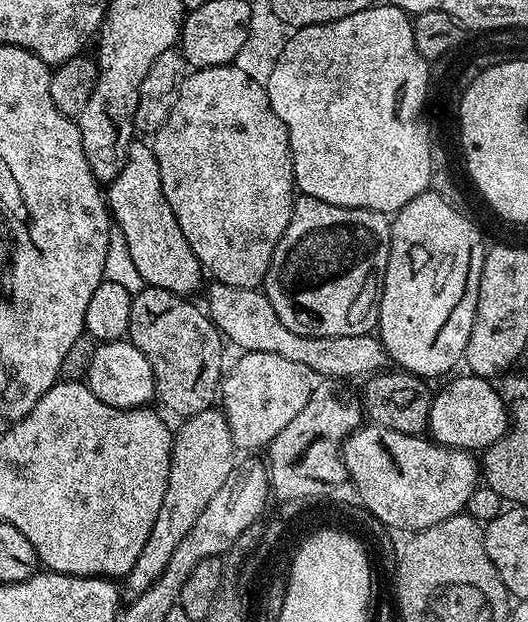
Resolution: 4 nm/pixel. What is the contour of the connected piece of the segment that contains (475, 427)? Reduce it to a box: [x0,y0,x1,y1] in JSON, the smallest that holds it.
[429,373,509,452]

